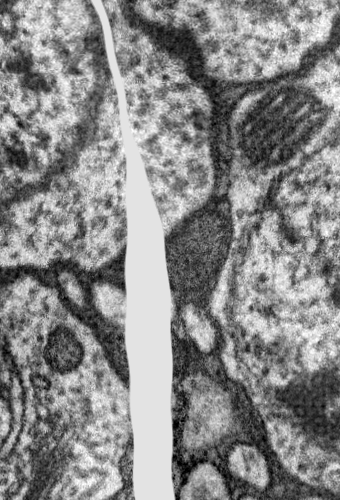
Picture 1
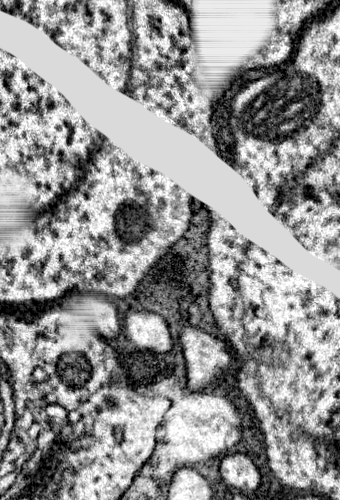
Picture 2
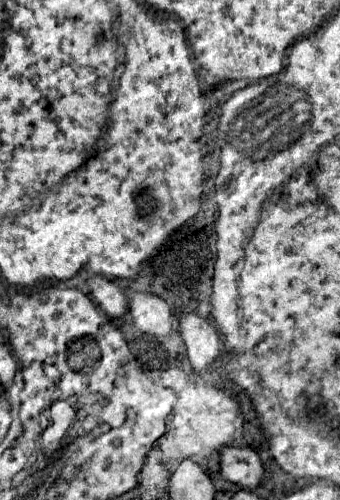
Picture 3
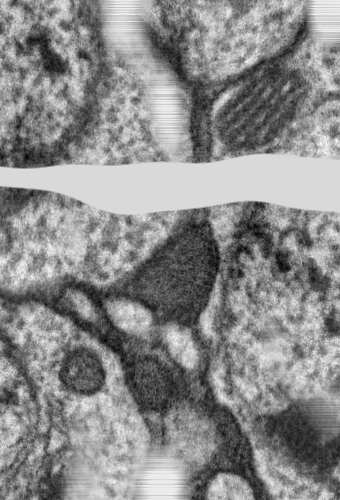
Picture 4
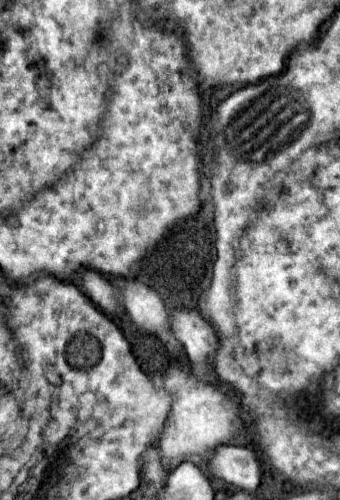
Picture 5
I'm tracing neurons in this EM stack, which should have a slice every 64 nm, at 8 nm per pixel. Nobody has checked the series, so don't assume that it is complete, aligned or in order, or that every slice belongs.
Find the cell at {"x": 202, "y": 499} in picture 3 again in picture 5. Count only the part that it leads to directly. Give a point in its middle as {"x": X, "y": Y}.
{"x": 190, "y": 499}

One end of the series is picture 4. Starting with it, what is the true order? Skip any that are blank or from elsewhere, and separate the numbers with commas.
4, 1, 5, 3, 2

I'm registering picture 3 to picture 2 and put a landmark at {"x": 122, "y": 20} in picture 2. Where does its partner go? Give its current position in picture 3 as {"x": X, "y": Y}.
{"x": 112, "y": 34}

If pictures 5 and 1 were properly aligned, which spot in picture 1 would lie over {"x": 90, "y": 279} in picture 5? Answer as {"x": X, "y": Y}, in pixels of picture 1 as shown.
{"x": 71, "y": 282}

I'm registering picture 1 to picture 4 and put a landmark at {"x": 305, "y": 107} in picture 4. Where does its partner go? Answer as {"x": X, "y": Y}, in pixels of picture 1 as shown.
{"x": 319, "y": 133}

